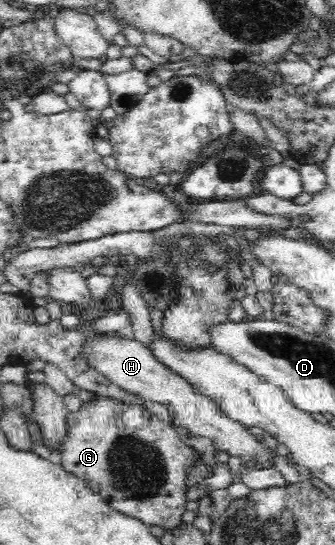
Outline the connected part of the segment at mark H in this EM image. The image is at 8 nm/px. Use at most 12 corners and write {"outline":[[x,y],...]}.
{"outline":[[88,342],[92,367],[257,469],[275,451],[140,342]]}

